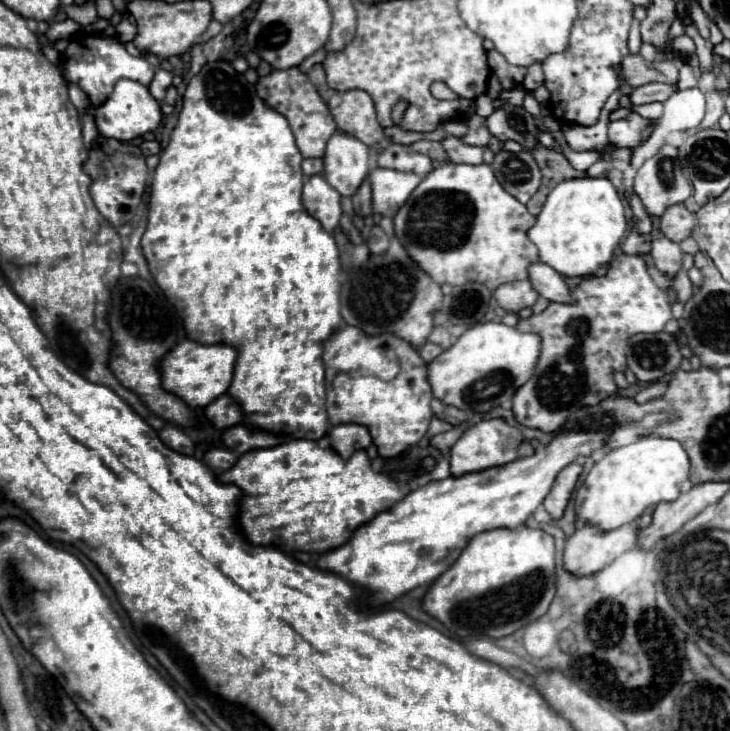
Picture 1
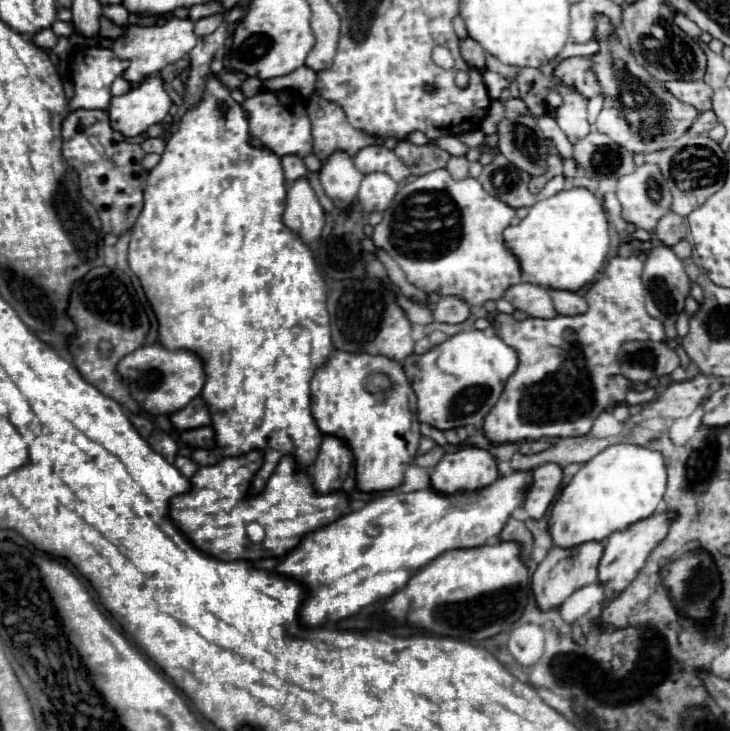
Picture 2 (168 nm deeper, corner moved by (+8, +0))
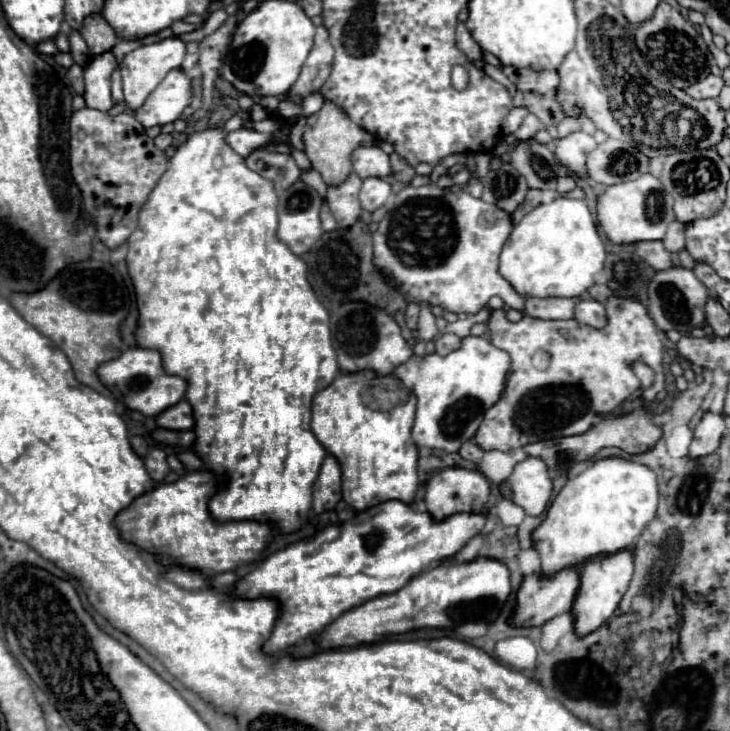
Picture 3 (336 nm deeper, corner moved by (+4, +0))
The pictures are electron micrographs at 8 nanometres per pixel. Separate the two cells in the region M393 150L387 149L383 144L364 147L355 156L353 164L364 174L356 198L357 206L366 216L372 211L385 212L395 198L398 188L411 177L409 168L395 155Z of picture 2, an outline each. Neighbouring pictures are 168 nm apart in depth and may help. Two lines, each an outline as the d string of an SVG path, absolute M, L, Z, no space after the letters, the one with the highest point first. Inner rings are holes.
M383 144L364 147L355 156L353 164L363 174L380 172L389 175L393 181L402 185L411 177L409 168L395 155L393 150L387 149Z
M385 173L364 174L356 198L357 206L365 216L372 211L385 212L400 186Z

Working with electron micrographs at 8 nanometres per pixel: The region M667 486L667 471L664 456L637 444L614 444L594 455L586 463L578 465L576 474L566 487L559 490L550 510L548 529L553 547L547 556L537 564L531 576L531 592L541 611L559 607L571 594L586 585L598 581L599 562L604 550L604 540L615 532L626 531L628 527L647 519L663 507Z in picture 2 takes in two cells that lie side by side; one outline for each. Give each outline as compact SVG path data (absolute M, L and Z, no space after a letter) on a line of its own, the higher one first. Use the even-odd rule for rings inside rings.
M614 444L578 465L576 474L559 490L550 510L548 529L555 547L572 548L589 541L604 542L615 532L647 519L663 507L667 486L664 456L637 444Z
M589 541L581 543L577 547L562 548L551 547L547 556L537 564L535 572L531 576L531 592L537 607L541 611L550 611L554 607L559 607L571 594L586 585L595 585L598 581L599 562L603 555L604 542Z

